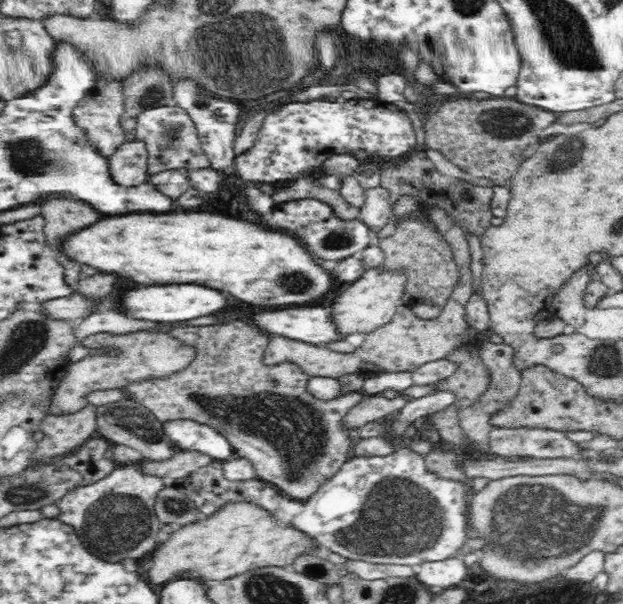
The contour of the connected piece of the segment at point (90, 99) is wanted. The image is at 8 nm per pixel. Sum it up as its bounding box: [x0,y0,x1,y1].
[73,78,126,160]

